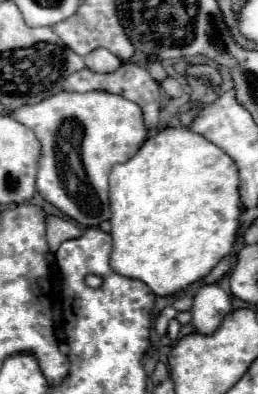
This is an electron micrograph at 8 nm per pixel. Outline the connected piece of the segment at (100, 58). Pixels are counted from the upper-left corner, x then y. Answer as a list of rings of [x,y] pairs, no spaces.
[[[99,47],[99,49],[95,49],[95,51],[91,51],[91,53],[85,55],[85,65],[91,71],[103,71],[103,73],[107,73],[107,71],[115,71],[121,65],[121,61],[111,51]]]

